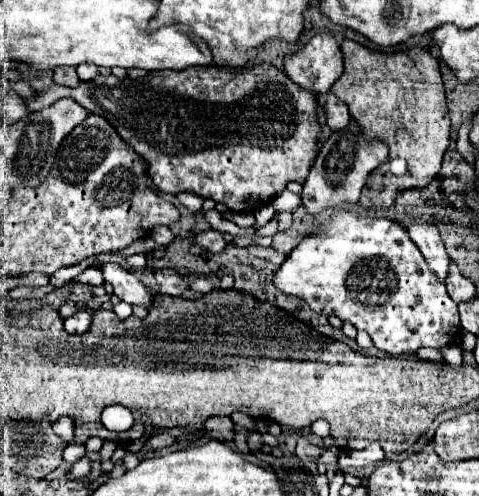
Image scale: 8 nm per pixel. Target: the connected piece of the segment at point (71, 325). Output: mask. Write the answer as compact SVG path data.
M81 308L75 316L65 320L65 330L69 334L83 334L89 330L89 326L91 326L91 314L87 308Z

